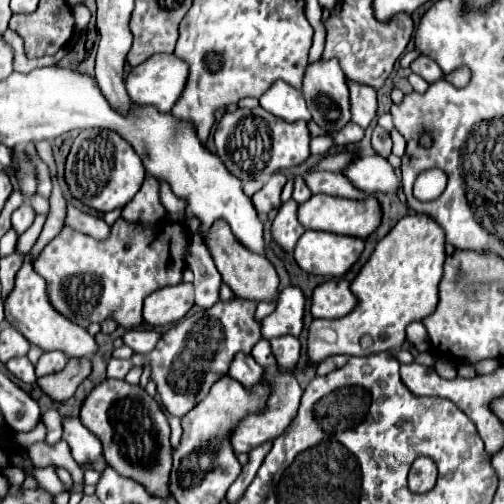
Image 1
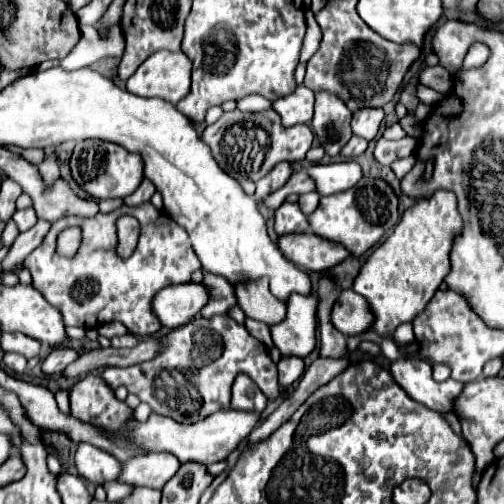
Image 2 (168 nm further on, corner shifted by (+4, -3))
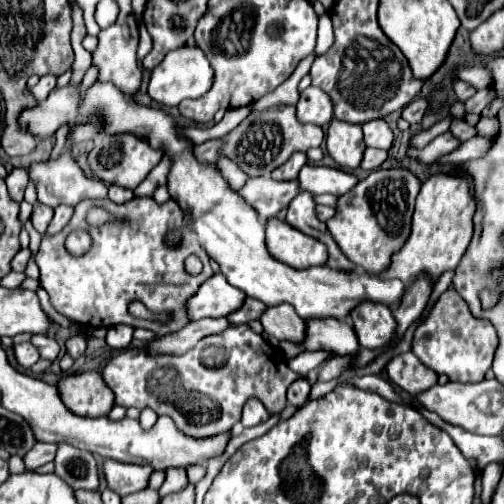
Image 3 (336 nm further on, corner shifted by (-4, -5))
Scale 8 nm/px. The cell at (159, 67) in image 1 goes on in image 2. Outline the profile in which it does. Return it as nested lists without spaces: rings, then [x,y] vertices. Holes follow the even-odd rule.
[[[156,51],[126,81],[126,89],[138,97],[160,97],[176,105],[190,91],[192,61],[182,51]]]

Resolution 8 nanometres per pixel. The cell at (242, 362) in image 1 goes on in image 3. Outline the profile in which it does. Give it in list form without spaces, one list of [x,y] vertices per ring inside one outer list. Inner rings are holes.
[[[252,397],[246,401],[244,409],[242,409],[242,425],[244,427],[254,427],[258,423],[264,423],[270,417],[268,409],[260,403],[260,399]]]

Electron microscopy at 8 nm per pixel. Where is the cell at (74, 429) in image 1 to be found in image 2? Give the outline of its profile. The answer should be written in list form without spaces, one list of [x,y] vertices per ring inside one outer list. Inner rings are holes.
[[[78,445],[74,457],[78,473],[94,485],[104,485],[106,481],[118,481],[122,463],[102,449],[92,449],[92,445]]]

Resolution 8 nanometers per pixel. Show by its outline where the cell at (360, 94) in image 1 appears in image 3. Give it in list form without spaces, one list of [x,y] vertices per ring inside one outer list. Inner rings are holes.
[[[372,119],[372,121],[364,123],[362,131],[364,131],[364,143],[368,147],[390,149],[394,135],[392,135],[392,129],[388,127],[388,123],[384,119]]]

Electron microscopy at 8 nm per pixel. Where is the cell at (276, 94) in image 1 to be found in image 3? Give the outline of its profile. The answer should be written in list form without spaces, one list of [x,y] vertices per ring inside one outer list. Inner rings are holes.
[[[308,87],[300,93],[296,105],[296,117],[300,123],[326,125],[332,119],[332,101],[318,87]]]

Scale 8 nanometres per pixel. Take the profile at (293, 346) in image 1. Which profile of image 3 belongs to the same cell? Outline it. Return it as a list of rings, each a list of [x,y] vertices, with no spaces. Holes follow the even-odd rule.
[[[296,379],[288,387],[288,401],[296,407],[302,407],[308,401],[308,395],[310,395],[310,383],[306,379]]]

